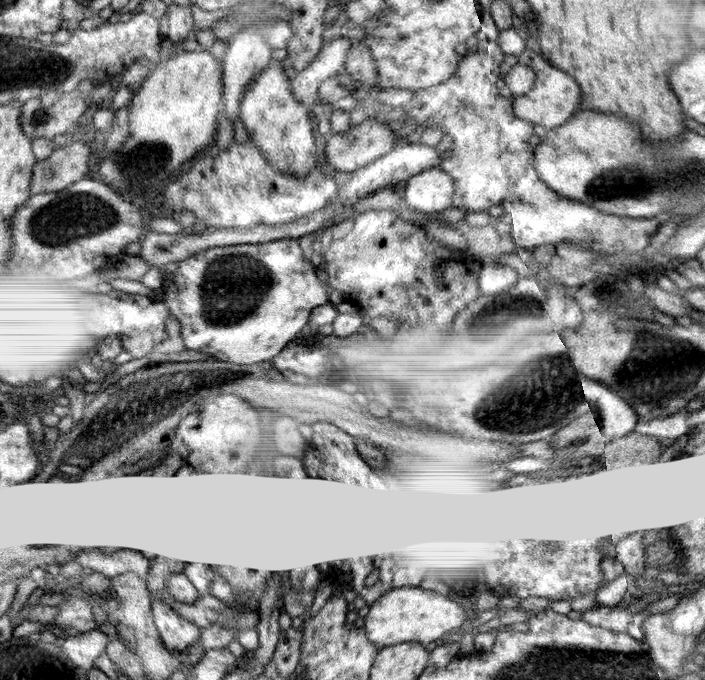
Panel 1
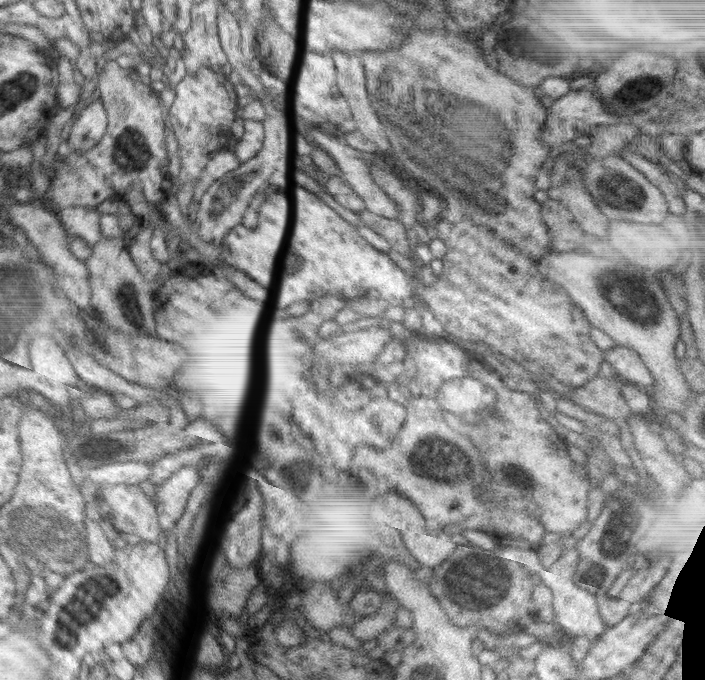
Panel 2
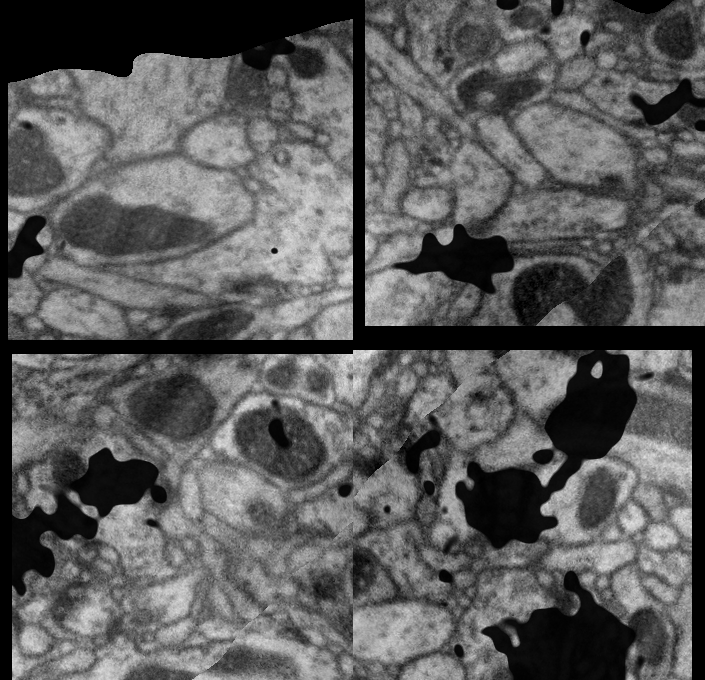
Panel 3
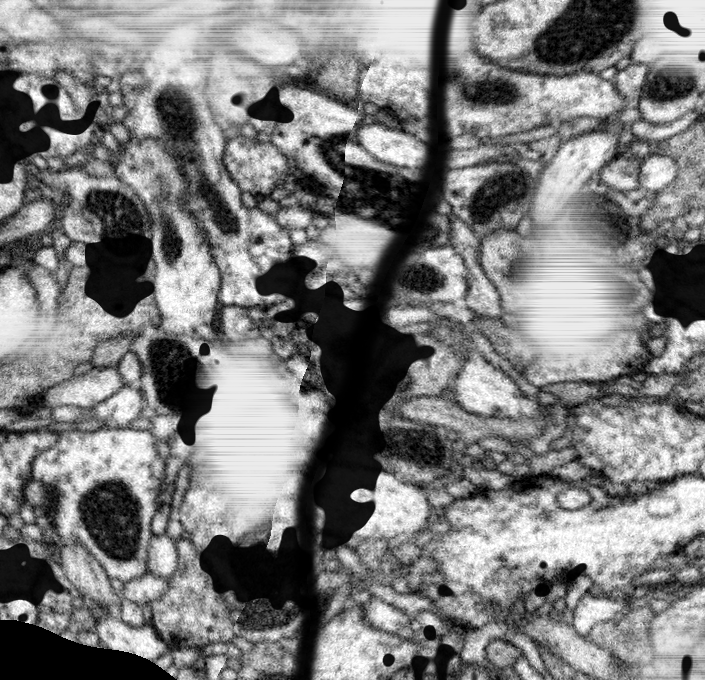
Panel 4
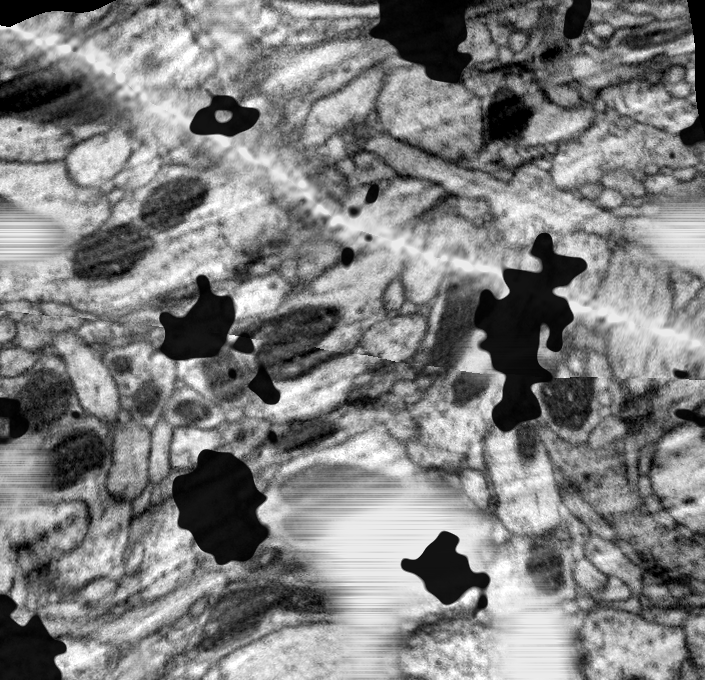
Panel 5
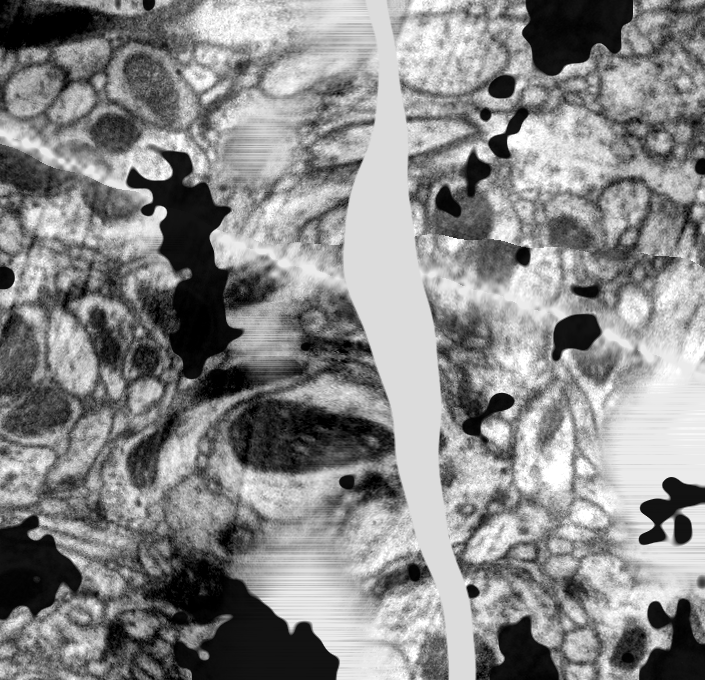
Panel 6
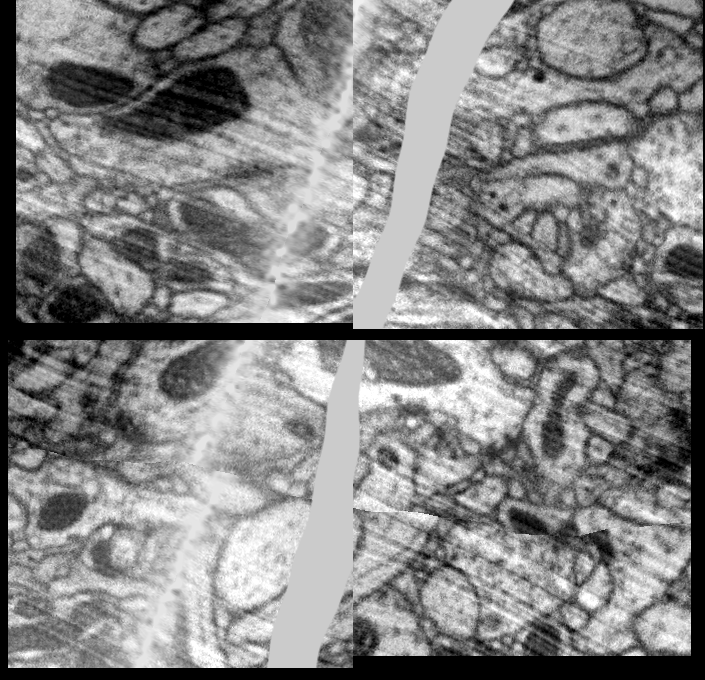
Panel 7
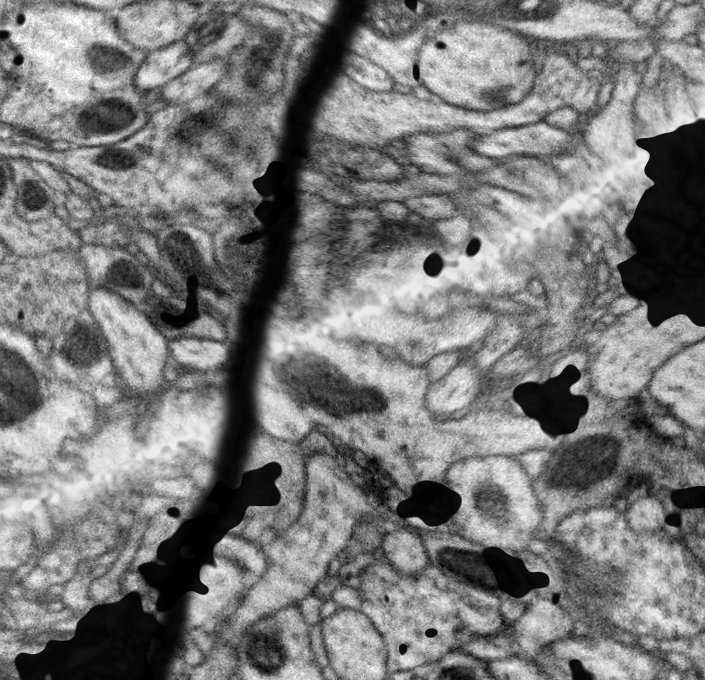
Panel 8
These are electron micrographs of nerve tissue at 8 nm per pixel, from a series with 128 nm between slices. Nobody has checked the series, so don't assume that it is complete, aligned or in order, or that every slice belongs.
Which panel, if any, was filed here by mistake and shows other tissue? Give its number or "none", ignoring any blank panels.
2

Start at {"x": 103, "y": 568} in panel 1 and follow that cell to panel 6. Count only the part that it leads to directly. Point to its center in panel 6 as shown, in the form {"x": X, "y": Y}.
{"x": 602, "y": 491}

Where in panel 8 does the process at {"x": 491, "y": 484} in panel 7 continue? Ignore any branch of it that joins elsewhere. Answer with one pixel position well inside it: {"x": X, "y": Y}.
{"x": 405, "y": 547}

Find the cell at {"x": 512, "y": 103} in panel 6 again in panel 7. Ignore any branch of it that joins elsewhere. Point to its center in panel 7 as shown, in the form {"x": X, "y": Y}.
{"x": 394, "y": 76}

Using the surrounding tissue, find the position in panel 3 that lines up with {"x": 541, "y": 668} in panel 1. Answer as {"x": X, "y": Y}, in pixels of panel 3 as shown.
{"x": 302, "y": 675}

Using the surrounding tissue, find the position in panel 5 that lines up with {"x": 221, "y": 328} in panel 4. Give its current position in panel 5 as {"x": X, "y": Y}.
{"x": 496, "y": 505}

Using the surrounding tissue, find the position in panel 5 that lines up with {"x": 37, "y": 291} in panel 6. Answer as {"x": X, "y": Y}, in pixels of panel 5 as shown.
{"x": 58, "y": 344}

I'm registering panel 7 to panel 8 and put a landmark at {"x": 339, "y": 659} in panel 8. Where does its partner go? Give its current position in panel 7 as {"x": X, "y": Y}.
{"x": 441, "y": 623}

